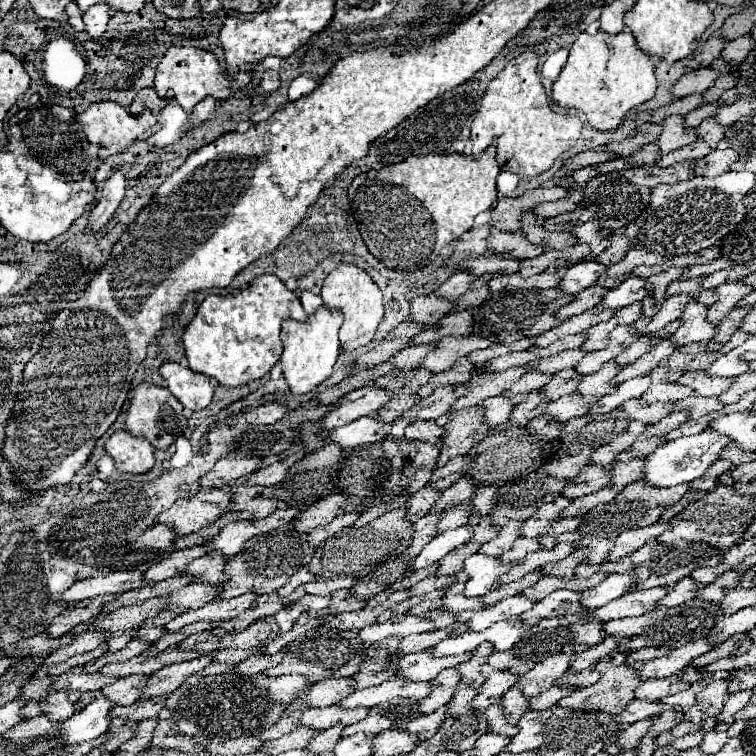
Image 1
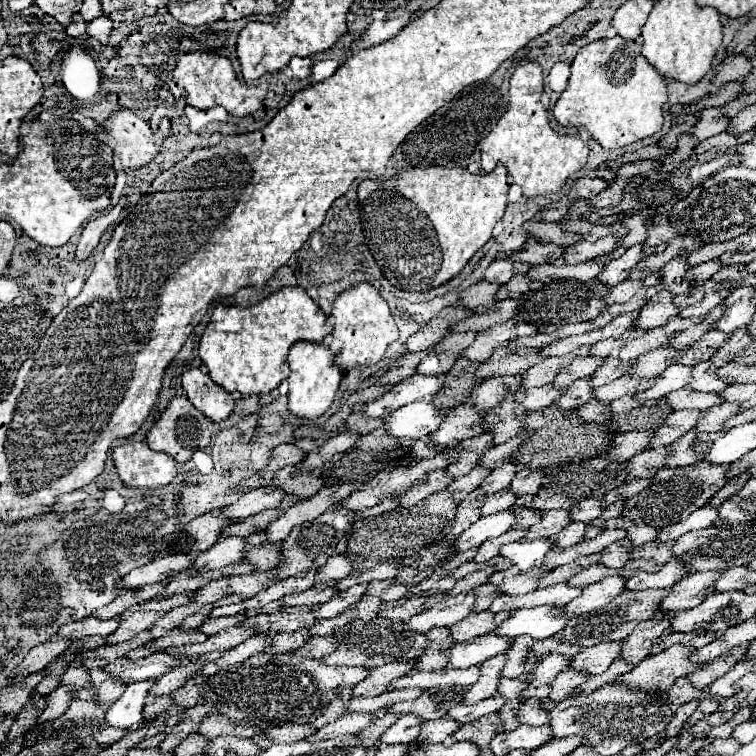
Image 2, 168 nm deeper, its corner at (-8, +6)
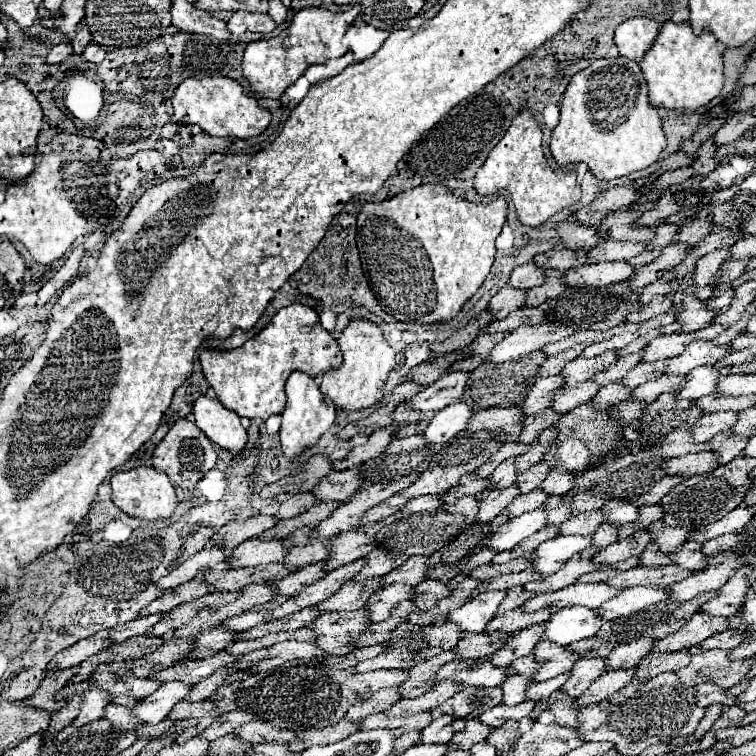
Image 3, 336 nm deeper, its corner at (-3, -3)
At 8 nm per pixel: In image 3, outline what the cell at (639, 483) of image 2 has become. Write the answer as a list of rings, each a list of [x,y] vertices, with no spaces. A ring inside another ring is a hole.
[[[664,476],[660,481],[656,481],[654,485],[652,485],[651,489],[648,490],[644,495],[640,495],[640,497],[636,497],[633,499],[636,505],[656,505],[660,502],[660,500],[667,495],[673,486],[678,485],[682,482],[683,477],[679,476]]]

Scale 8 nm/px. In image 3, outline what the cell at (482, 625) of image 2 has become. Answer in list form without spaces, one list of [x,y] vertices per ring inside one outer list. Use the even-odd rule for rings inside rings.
[[[514,609],[514,611],[506,611],[498,617],[494,617],[488,623],[486,631],[506,631],[506,633],[514,633],[514,631],[522,631],[530,625],[536,623],[544,623],[548,621],[558,609],[544,609],[544,611],[536,611],[536,613],[528,613],[522,609]]]

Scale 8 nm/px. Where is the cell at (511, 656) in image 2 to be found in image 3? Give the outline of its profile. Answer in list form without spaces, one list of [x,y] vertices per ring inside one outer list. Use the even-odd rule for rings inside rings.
[[[542,641],[538,643],[538,647],[532,653],[540,663],[544,663],[544,667],[534,675],[534,681],[548,681],[560,673],[568,673],[574,663],[582,657],[576,651],[570,651],[562,645],[556,645],[552,641]]]

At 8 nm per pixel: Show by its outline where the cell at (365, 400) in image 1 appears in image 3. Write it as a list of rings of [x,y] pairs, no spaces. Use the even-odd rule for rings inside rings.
[[[464,371],[446,373],[444,377],[440,377],[440,381],[424,387],[420,395],[412,397],[412,401],[408,401],[408,405],[412,405],[414,409],[420,409],[420,411],[436,413],[436,411],[448,407],[450,403],[460,401],[460,397],[466,389],[468,377],[470,377],[470,373],[464,373]]]

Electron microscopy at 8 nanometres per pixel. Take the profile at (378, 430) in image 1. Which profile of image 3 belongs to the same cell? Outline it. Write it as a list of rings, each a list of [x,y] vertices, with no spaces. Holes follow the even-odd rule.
[[[464,401],[444,407],[442,411],[438,411],[434,415],[430,425],[426,427],[426,431],[424,431],[426,441],[428,443],[446,443],[448,439],[452,439],[454,435],[458,435],[460,431],[466,429],[472,415],[474,415],[472,405],[464,403]]]

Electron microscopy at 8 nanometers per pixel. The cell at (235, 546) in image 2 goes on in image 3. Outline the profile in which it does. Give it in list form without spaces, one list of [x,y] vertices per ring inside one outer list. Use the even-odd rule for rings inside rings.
[[[260,537],[244,541],[240,547],[236,547],[230,553],[230,567],[240,569],[240,567],[256,567],[256,565],[266,565],[266,563],[282,563],[288,555],[288,545],[282,539],[270,539],[264,541]]]

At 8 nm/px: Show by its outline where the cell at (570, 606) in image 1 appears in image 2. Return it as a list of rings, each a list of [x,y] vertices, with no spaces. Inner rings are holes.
[[[609,576],[601,582],[583,586],[581,594],[577,598],[573,598],[571,602],[567,602],[565,606],[561,606],[561,610],[567,616],[577,616],[577,614],[587,614],[587,612],[595,612],[597,608],[605,606],[607,602],[611,602],[617,594],[623,592],[623,582],[625,578],[621,576]]]

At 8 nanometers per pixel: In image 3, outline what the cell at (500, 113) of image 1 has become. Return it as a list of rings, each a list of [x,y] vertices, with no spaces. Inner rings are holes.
[[[522,111],[506,131],[500,143],[492,149],[486,163],[478,169],[474,179],[474,189],[480,195],[502,193],[512,199],[518,221],[528,227],[540,227],[550,221],[558,211],[574,205],[580,199],[580,189],[576,185],[576,173],[564,173],[550,169],[542,153],[542,131],[530,111]]]

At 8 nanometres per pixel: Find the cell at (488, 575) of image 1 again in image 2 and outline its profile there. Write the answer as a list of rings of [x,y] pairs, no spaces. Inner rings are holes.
[[[531,540],[531,542],[513,542],[513,544],[505,544],[499,550],[499,556],[511,560],[511,564],[519,570],[525,572],[529,568],[541,566],[545,554],[549,552],[551,542],[547,540]]]

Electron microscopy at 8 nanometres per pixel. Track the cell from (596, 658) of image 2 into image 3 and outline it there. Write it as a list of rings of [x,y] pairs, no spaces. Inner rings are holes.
[[[636,639],[626,645],[618,645],[610,655],[608,655],[608,665],[612,669],[630,669],[638,667],[640,661],[652,653],[656,645],[656,639]]]

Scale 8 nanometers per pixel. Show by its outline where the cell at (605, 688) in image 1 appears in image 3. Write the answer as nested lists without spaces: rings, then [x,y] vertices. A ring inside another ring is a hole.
[[[712,649],[712,651],[702,651],[698,655],[692,655],[692,661],[688,667],[676,671],[682,685],[694,687],[700,683],[716,683],[720,687],[734,687],[738,685],[744,677],[746,671],[750,671],[750,665],[754,657],[748,659],[728,659],[730,651],[724,649]]]

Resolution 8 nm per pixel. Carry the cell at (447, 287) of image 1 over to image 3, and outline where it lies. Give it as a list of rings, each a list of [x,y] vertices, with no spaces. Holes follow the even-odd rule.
[[[534,263],[520,265],[520,267],[516,267],[512,271],[508,285],[520,287],[520,289],[532,289],[532,287],[538,287],[538,285],[546,283],[546,275],[544,273],[546,273],[546,269],[534,265]]]

